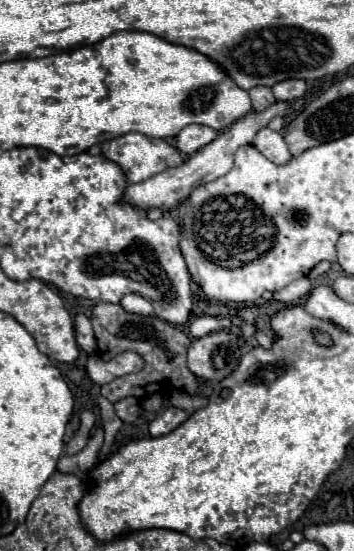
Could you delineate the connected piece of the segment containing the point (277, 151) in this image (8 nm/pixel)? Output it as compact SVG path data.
M265 127L265 129L261 129L261 131L257 133L253 145L255 145L269 161L273 161L273 163L283 165L283 163L289 163L289 161L291 161L291 153L289 153L289 147L287 147L283 135L277 133L277 131L271 131L269 127Z

